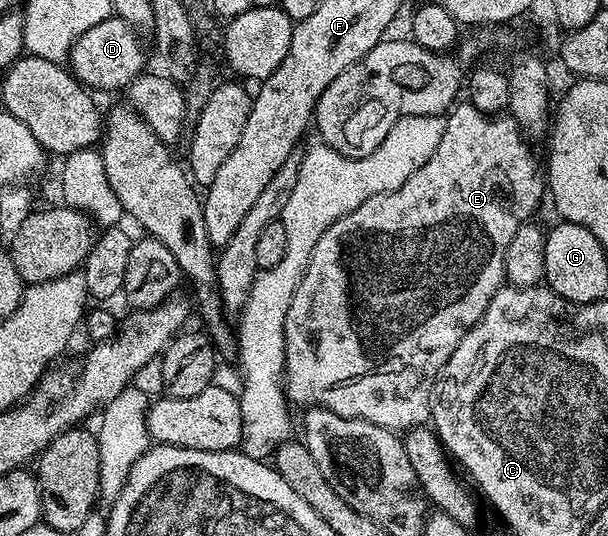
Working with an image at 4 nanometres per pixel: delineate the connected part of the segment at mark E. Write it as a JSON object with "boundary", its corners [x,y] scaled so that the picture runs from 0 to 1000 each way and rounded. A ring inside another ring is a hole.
{"boundary":[[[755,188],[740,201],[734,224],[732,250],[719,269],[712,293],[706,293],[706,300],[699,300],[699,308],[692,308],[692,315],[686,315],[686,323],[666,338],[666,345],[640,360],[620,360],[607,368],[587,382],[581,397],[561,405],[541,420],[535,435],[528,435],[528,450],[521,450],[508,479],[508,494],[475,562],[475,584],[469,584],[465,726],[487,761],[533,759],[561,778],[597,782],[602,789],[627,793],[635,804],[651,808],[669,808],[678,799],[697,795],[709,780],[709,735],[724,688],[732,674],[738,674],[738,666],[745,666],[745,651],[758,644],[758,629],[765,629],[765,621],[771,621],[771,614],[791,599],[798,576],[804,576],[804,562],[811,562],[822,535],[829,534],[827,496],[837,448],[860,416],[878,403],[873,399],[887,386],[887,369],[896,364],[896,326],[888,299],[887,304],[880,299],[873,284],[875,269],[839,213],[799,215],[773,188]]]}

